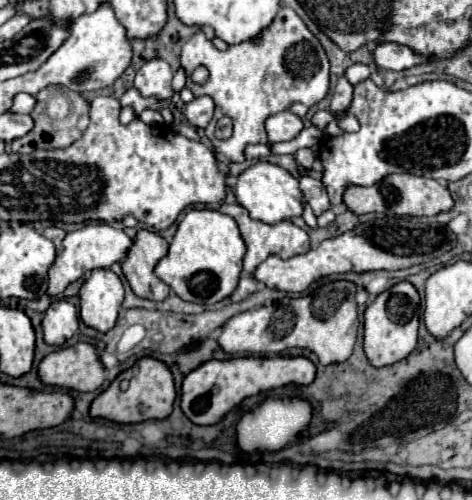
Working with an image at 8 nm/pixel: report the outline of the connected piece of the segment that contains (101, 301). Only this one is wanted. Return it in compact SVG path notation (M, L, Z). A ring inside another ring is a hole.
M92 270L80 292L80 318L88 328L108 332L118 318L124 286L112 270Z

